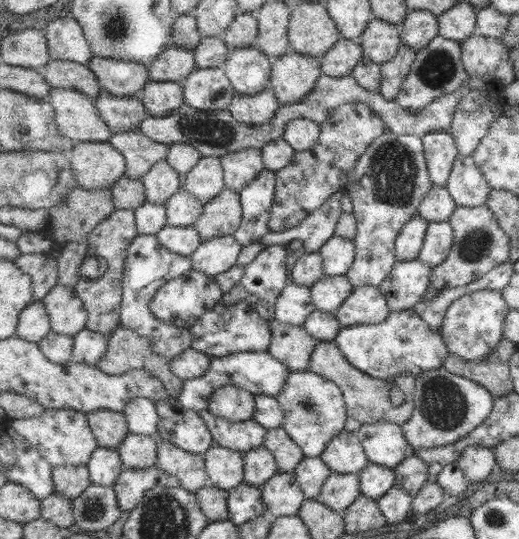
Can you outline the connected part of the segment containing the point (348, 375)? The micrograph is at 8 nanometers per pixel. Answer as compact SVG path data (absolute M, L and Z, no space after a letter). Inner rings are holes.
M335 340L322 341L317 345L311 359L309 370L314 373L319 373L322 377L329 378L330 381L341 386L349 417L359 419L363 424L392 421L403 426L413 416L418 375L410 372L403 373L390 381L372 377L370 374L364 373L361 369L354 367L349 362L349 358L342 353ZM392 387L397 387L397 389L405 394L404 402L398 406L390 401Z

